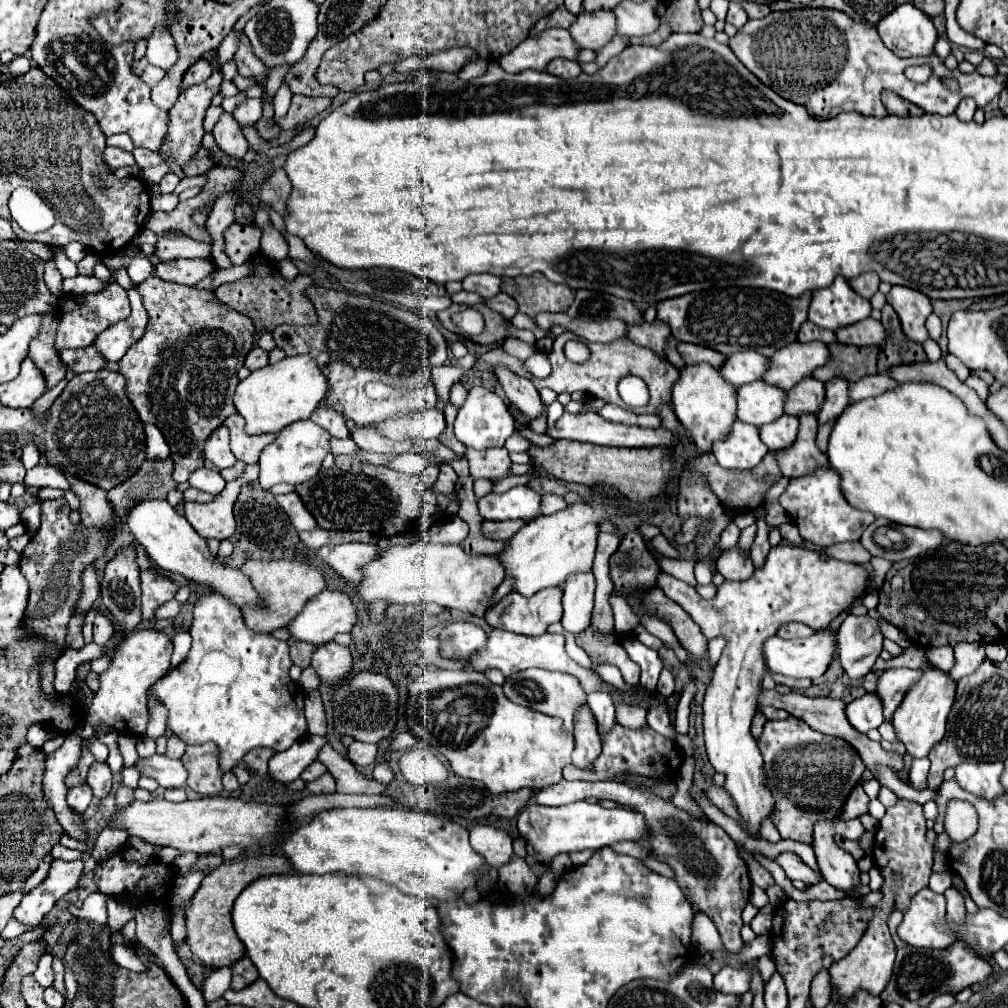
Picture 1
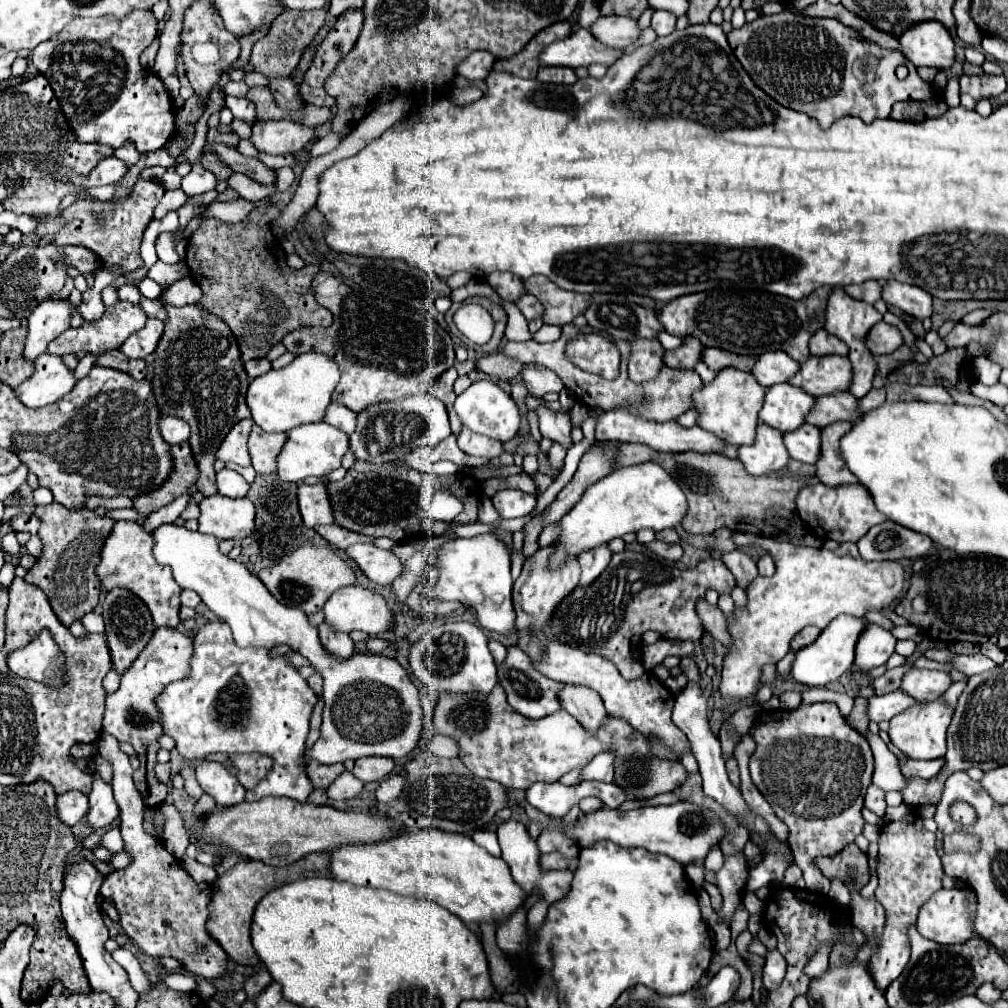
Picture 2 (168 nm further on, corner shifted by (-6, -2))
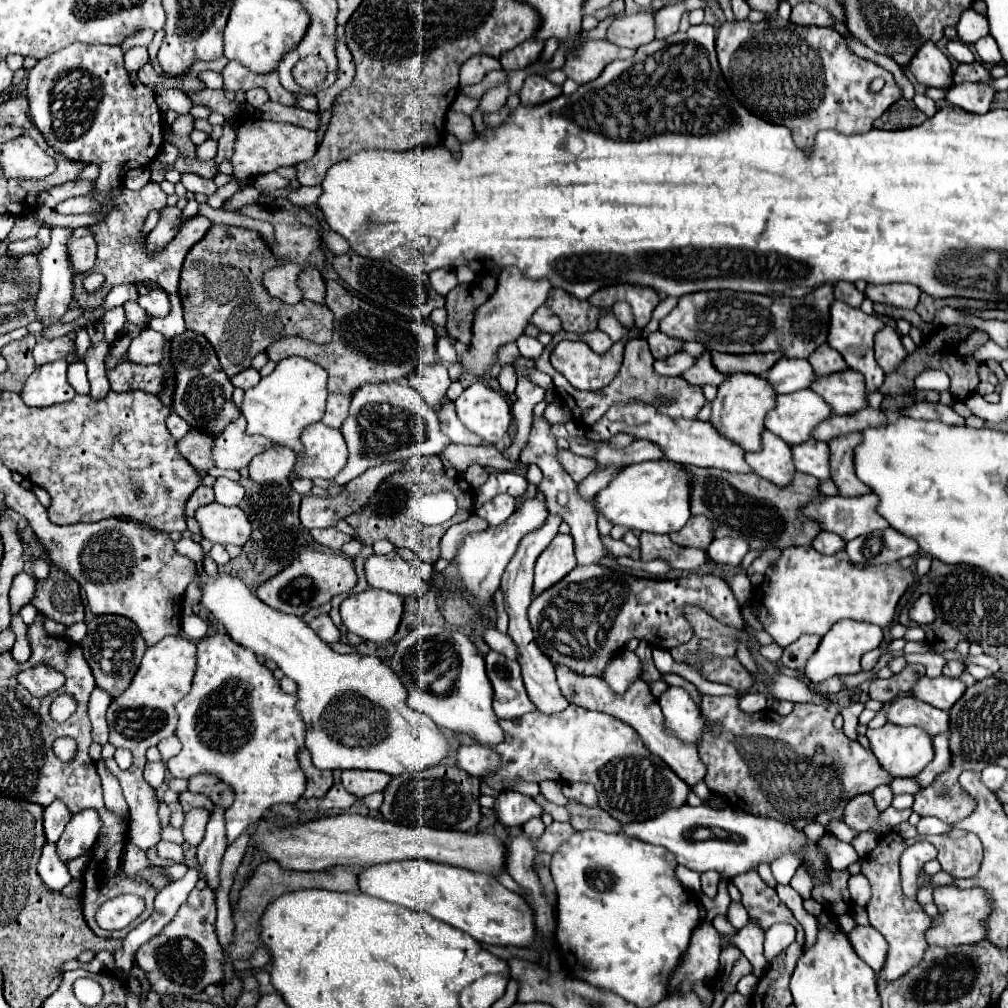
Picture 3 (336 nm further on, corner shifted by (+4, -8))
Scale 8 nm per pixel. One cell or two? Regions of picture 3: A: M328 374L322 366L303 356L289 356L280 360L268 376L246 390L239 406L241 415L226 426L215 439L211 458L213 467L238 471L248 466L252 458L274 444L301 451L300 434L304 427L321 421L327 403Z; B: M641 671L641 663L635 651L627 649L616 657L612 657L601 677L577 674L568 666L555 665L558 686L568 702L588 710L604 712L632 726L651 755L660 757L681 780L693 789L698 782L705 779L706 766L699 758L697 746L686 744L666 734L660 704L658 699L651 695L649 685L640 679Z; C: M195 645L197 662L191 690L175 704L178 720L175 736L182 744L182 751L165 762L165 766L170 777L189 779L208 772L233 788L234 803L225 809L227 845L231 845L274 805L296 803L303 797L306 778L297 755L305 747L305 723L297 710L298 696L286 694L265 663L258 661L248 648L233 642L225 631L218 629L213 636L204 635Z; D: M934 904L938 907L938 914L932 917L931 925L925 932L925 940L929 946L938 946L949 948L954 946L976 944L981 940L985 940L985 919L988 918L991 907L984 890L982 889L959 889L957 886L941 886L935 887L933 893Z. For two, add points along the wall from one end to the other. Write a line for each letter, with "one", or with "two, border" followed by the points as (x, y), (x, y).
A: two, border (241, 414), (246, 422), (246, 430), (249, 433), (259, 434), (274, 443)
B: two, border (600, 677), (611, 689), (617, 692), (623, 692), (639, 678)
C: one
D: one

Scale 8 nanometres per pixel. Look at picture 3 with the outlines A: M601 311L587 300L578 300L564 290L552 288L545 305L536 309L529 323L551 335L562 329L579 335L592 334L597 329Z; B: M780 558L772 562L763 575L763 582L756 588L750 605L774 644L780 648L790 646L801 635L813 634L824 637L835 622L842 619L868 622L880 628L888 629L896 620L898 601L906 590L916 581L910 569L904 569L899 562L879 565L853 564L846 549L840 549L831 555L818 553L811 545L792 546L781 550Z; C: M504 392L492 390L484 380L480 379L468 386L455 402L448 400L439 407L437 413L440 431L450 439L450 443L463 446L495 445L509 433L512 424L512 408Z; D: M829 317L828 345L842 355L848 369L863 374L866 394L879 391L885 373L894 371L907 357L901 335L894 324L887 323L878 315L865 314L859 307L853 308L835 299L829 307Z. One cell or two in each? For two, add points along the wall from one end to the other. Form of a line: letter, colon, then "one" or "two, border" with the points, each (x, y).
A: two, border (544, 305), (557, 317), (563, 328)
B: one
C: two, border (453, 403), (457, 417), (483, 444)
D: two, border (886, 322), (874, 335), (872, 344), (874, 359), (884, 373)

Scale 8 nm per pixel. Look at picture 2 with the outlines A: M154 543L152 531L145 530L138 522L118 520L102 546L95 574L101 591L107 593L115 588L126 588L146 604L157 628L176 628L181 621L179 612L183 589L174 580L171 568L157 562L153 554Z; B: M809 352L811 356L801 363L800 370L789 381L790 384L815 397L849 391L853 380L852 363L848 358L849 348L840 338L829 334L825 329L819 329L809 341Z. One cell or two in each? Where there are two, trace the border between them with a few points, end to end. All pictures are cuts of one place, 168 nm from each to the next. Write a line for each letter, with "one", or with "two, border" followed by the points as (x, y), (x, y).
A: one
B: two, border (811, 356), (837, 354), (847, 357)

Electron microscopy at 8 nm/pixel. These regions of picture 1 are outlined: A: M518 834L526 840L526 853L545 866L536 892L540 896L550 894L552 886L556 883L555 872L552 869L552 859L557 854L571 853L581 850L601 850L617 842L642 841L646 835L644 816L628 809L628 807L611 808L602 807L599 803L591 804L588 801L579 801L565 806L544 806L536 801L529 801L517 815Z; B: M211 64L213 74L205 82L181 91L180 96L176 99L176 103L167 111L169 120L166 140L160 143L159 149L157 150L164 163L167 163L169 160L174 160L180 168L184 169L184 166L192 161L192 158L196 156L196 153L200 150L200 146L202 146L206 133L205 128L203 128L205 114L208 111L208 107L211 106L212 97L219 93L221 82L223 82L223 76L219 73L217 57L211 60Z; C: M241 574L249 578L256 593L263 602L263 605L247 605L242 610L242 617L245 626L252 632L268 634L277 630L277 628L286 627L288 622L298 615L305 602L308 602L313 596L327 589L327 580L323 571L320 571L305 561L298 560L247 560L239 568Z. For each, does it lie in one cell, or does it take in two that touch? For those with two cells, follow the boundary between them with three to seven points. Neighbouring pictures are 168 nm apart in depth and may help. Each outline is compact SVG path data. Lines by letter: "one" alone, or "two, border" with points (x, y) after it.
A: one
B: one
C: one

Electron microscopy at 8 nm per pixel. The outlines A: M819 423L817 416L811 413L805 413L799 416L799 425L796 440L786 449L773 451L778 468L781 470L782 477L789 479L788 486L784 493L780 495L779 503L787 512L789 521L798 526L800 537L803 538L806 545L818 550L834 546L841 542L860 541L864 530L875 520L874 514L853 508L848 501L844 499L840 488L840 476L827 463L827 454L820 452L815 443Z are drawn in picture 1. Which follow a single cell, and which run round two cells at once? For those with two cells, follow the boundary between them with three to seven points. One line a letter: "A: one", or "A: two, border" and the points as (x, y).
A: two, border (827, 464), (818, 465), (809, 473), (789, 479)

